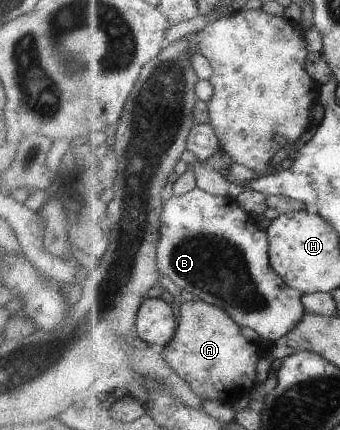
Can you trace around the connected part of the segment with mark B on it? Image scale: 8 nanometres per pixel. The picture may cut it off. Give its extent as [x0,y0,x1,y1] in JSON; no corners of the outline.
[157,187,307,343]

